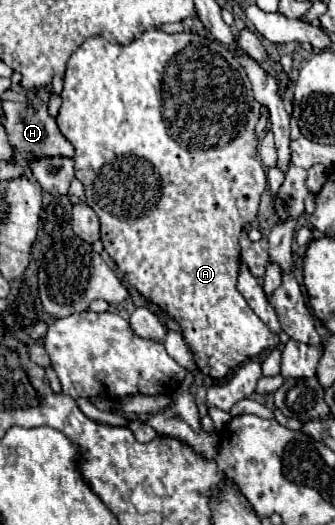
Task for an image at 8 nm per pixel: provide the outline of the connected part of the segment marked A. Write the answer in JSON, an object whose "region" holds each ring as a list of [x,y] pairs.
{"region":[[[146,30],[140,38],[132,40],[126,46],[110,44],[100,36],[88,38],[68,60],[66,74],[64,74],[64,90],[62,90],[62,106],[56,116],[58,128],[64,138],[74,146],[74,162],[76,162],[76,178],[86,188],[86,204],[98,214],[100,218],[100,240],[104,250],[116,262],[120,272],[126,276],[130,286],[134,286],[144,298],[160,306],[168,312],[180,326],[182,336],[194,354],[194,362],[200,372],[208,374],[214,380],[222,380],[230,370],[238,364],[246,362],[248,358],[258,356],[266,348],[278,348],[278,336],[268,330],[268,326],[252,312],[248,302],[236,290],[238,266],[240,266],[240,246],[238,236],[240,230],[256,220],[258,200],[266,188],[266,174],[260,162],[256,162],[256,140],[254,140],[254,126],[260,118],[260,104],[252,94],[252,86],[248,82],[248,74],[234,58],[234,54],[220,42],[210,40],[206,36],[198,36],[196,32],[180,32],[180,34],[166,34],[162,30]]]}

